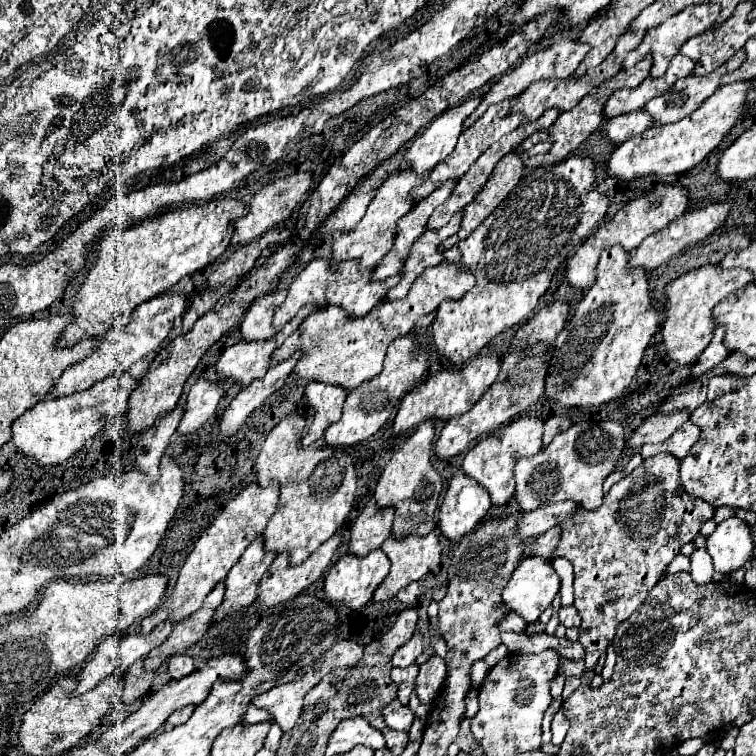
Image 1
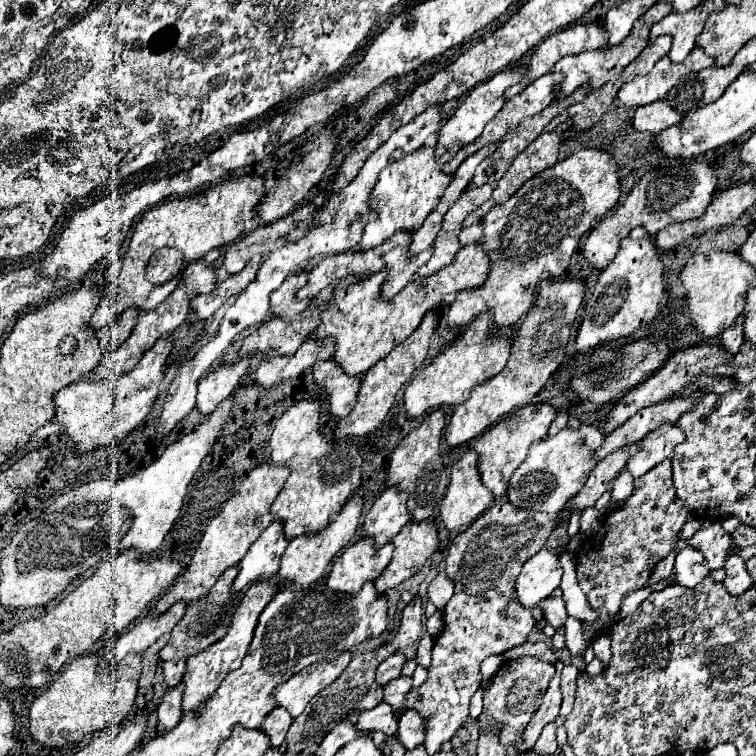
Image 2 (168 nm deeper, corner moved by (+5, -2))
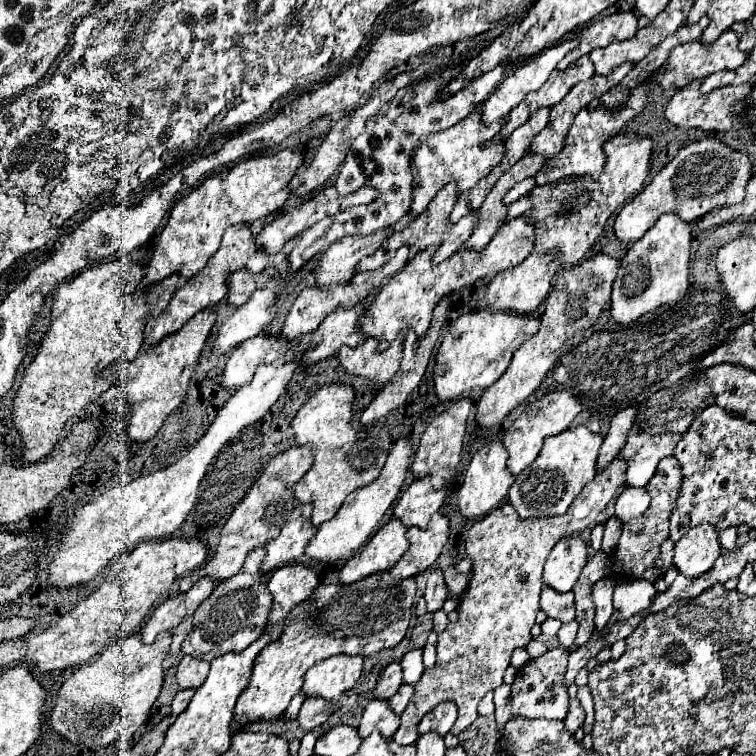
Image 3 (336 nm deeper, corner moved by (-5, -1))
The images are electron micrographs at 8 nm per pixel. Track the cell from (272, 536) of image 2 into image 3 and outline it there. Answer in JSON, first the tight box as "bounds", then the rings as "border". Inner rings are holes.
{"bounds":[261,505,315,573],"border":[[[297,505],[289,515],[285,527],[279,537],[267,543],[267,555],[261,563],[261,573],[269,573],[275,567],[283,567],[295,563],[303,555],[303,547],[309,543],[311,535],[315,535],[315,527],[311,527],[311,507]]]}

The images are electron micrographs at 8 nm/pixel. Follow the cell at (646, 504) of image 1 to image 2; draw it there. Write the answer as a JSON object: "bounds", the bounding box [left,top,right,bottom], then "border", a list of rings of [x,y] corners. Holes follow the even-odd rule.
{"bounds":[577,460,691,636],"border":[[[671,460],[657,464],[645,476],[635,480],[635,492],[619,510],[609,512],[603,518],[599,532],[591,538],[585,538],[579,546],[577,560],[577,578],[579,586],[589,598],[593,610],[599,612],[595,624],[583,624],[589,636],[609,630],[611,618],[617,614],[623,596],[631,590],[639,590],[647,584],[651,576],[649,558],[663,560],[679,542],[681,526],[691,518],[689,508],[675,494],[671,480]]]}

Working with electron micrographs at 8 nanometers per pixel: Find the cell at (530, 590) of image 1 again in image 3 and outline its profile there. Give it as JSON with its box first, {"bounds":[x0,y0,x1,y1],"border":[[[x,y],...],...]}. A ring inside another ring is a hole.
{"bounds":[543,537,587,593],"border":[[[563,537],[547,557],[543,567],[543,585],[567,593],[573,589],[583,563],[587,561],[587,545],[579,537]]]}

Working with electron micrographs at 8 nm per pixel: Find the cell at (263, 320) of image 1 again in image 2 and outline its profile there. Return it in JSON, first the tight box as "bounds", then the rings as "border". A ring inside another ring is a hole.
{"bounds":[271,270,311,318],"border":[[[295,270],[285,278],[285,282],[271,294],[271,316],[291,318],[307,310],[307,306],[311,304],[311,298],[305,298],[305,300],[295,298],[297,290],[305,286],[307,276],[309,276],[309,270]]]}

